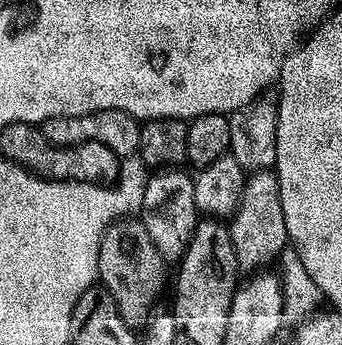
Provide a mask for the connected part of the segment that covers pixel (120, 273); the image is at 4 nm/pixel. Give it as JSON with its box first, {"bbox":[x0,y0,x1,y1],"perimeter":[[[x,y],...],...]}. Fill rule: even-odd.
{"bbox":[99,218,163,326],"perimeter":[[[120,218],[105,230],[99,247],[99,280],[113,294],[113,302],[117,302],[127,324],[143,326],[151,319],[155,299],[163,288],[163,267],[163,255],[153,246],[142,219]]]}

